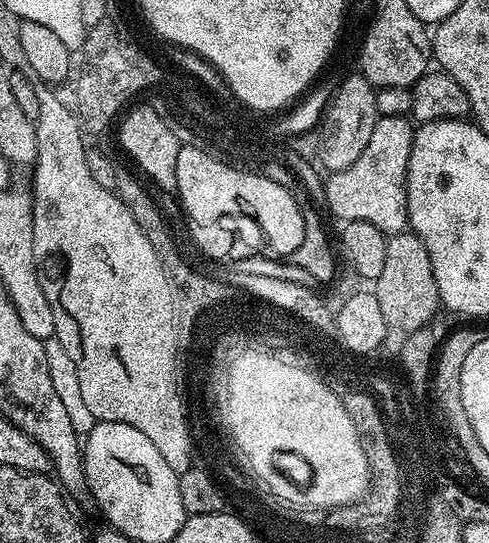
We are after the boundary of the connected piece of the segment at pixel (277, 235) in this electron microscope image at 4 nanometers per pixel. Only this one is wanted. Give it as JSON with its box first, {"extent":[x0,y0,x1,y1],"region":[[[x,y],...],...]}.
{"extent":[176,145,304,255],"region":[[[182,145],[176,155],[176,183],[176,196],[182,200],[181,208],[184,213],[194,213],[198,221],[218,217],[218,213],[226,213],[226,209],[246,209],[246,213],[254,213],[254,217],[266,225],[270,241],[274,241],[274,255],[293,255],[304,240],[304,215],[280,183],[267,183],[263,177],[235,175],[234,169],[219,167],[212,154],[191,145]]]}

